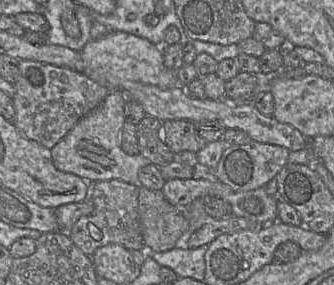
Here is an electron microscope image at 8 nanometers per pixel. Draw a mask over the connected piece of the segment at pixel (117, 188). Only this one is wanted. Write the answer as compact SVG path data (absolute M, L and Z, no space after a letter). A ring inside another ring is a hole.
M118 179L96 181L89 184L88 198L94 204L94 212L90 216L81 217L69 232L72 242L87 256L92 257L95 251L107 244L119 244L128 250L142 250L143 236L138 211L138 195L142 186L132 185Z

